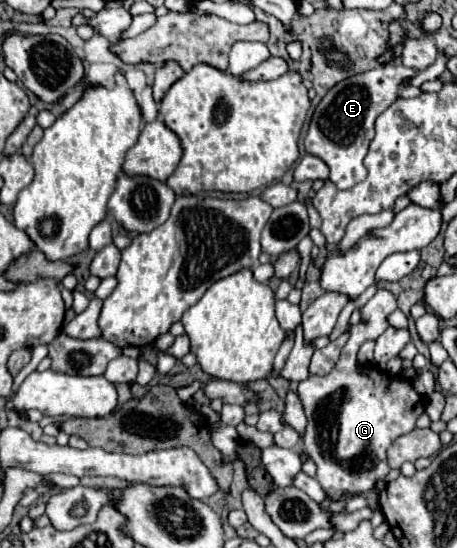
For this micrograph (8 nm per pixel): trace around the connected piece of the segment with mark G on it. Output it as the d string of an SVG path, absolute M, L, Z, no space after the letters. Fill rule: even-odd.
M379 289L373 299L361 307L361 321L351 327L351 337L341 349L341 357L333 371L325 377L311 375L299 383L299 397L309 419L303 435L305 451L317 465L317 481L329 495L343 497L343 491L365 493L371 491L377 481L385 479L391 471L385 451L399 437L415 429L415 421L425 413L423 397L413 389L409 379L393 375L379 367L361 365L357 359L359 347L373 337L379 337L387 327L387 317L397 309L397 297L385 289ZM369 453L369 461L363 463L363 455Z

